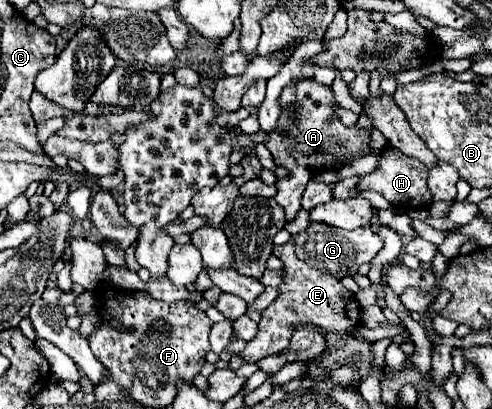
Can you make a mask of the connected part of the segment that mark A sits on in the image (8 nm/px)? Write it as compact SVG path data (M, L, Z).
M314 78L306 80L306 82L308 82L306 84L308 92L298 92L296 102L288 104L278 118L276 126L282 128L282 134L272 130L272 132L268 132L268 138L264 142L266 148L272 152L276 166L288 170L288 176L276 182L278 194L274 196L280 202L280 206L284 208L288 222L300 210L300 200L302 200L302 192L308 184L308 174L322 170L322 168L346 166L362 156L376 154L374 148L370 146L372 130L364 130L358 124L354 124L354 126L342 124L340 116L334 110L334 106L338 102L336 102L332 88L318 84Z

